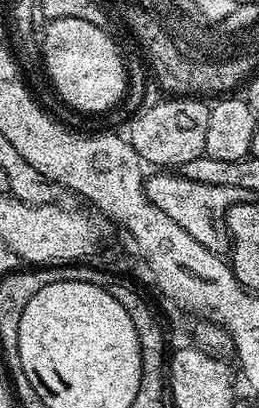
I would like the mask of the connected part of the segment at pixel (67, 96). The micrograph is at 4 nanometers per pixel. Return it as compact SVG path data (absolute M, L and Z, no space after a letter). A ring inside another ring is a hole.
M54 18L47 25L44 34L42 30L44 68L59 99L88 116L119 107L126 93L126 62L109 31L73 18Z

